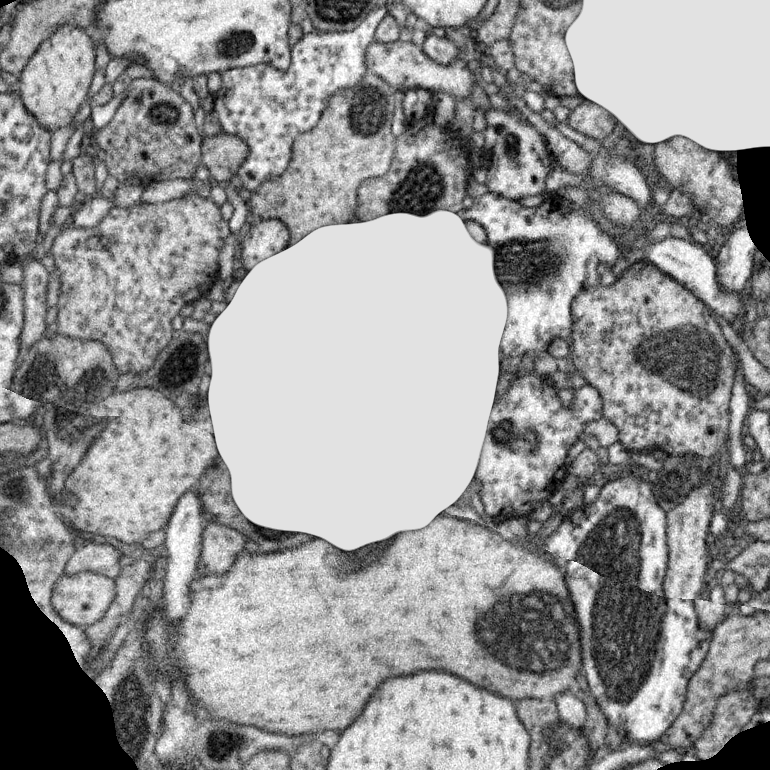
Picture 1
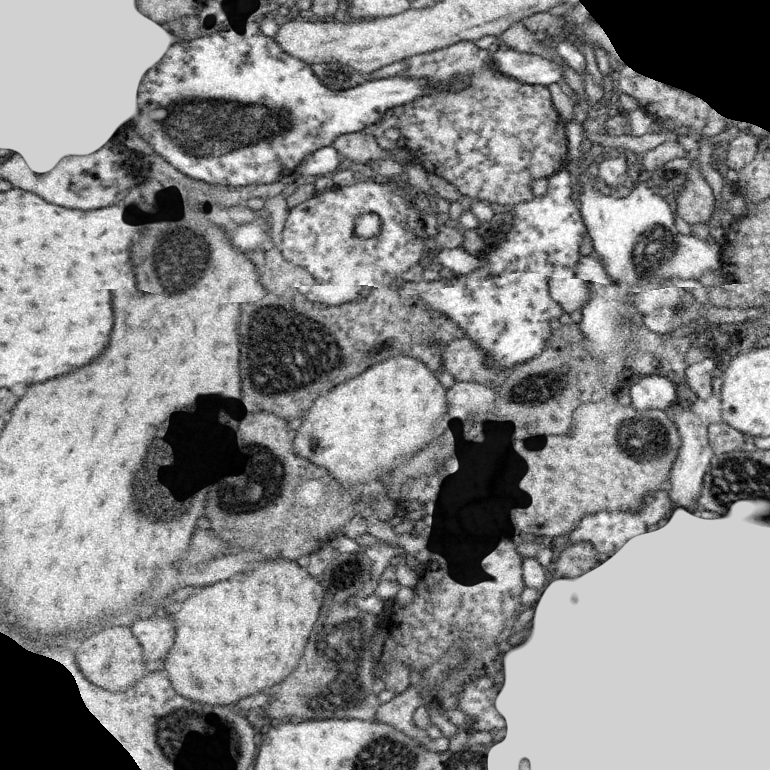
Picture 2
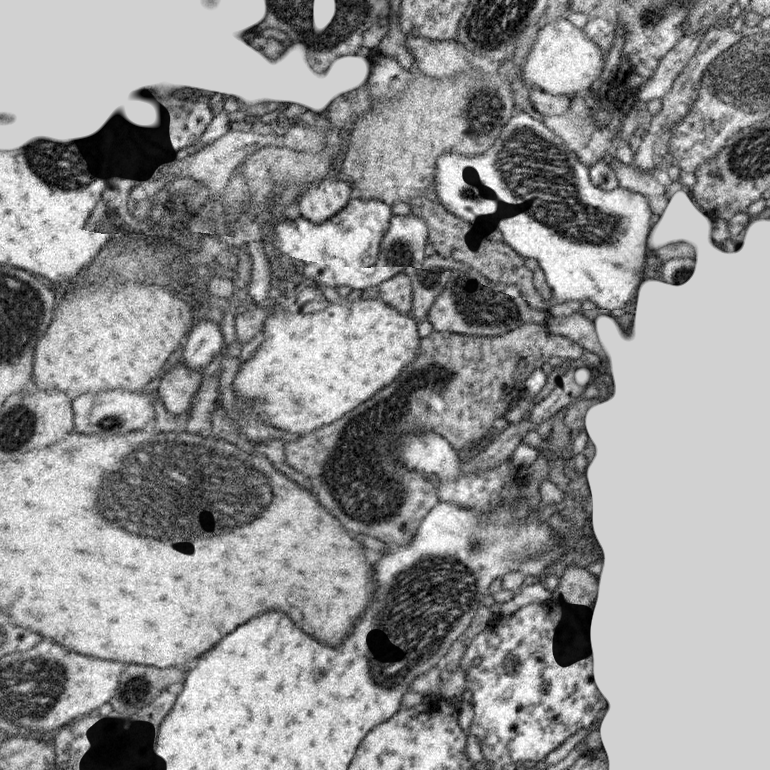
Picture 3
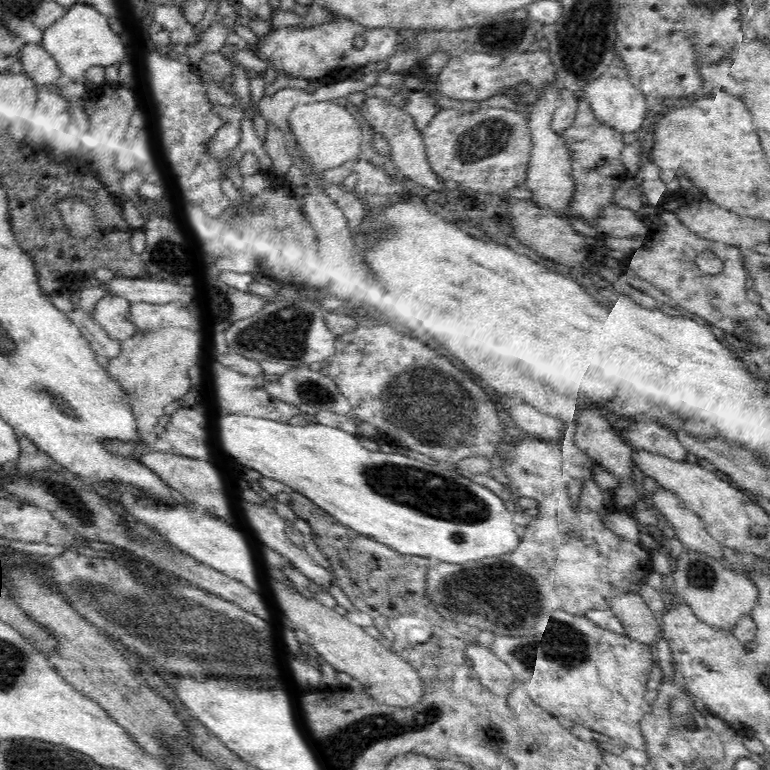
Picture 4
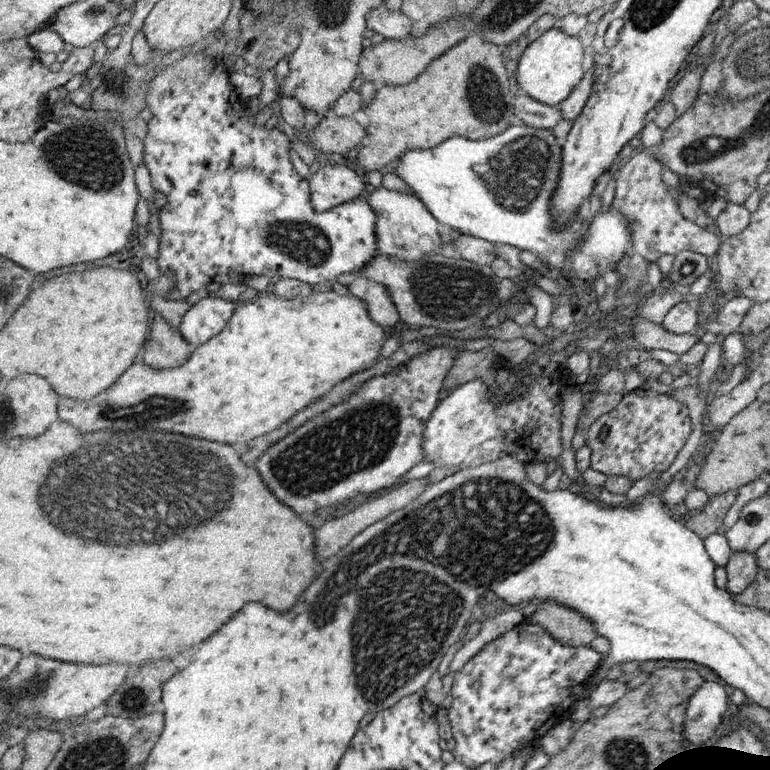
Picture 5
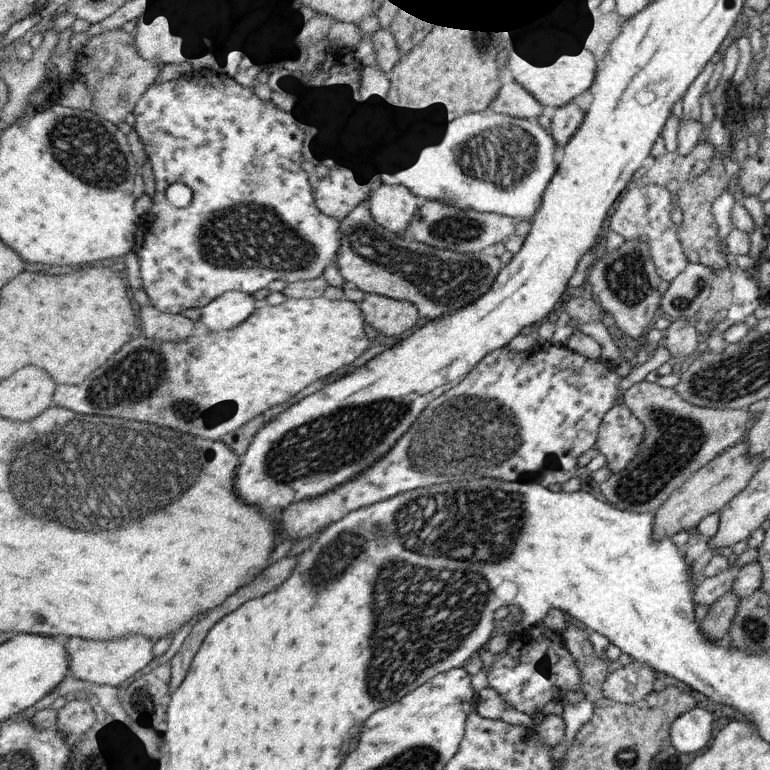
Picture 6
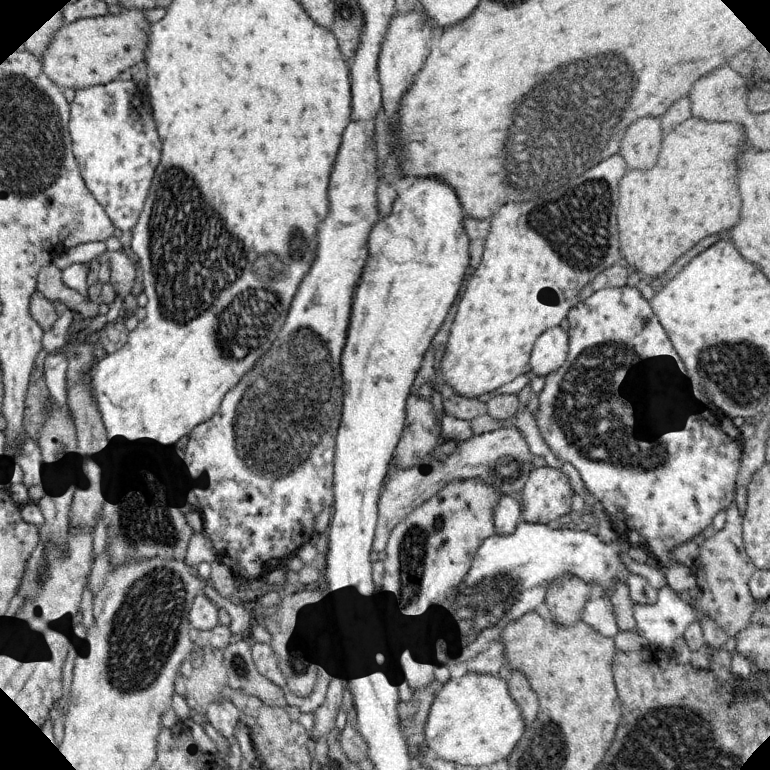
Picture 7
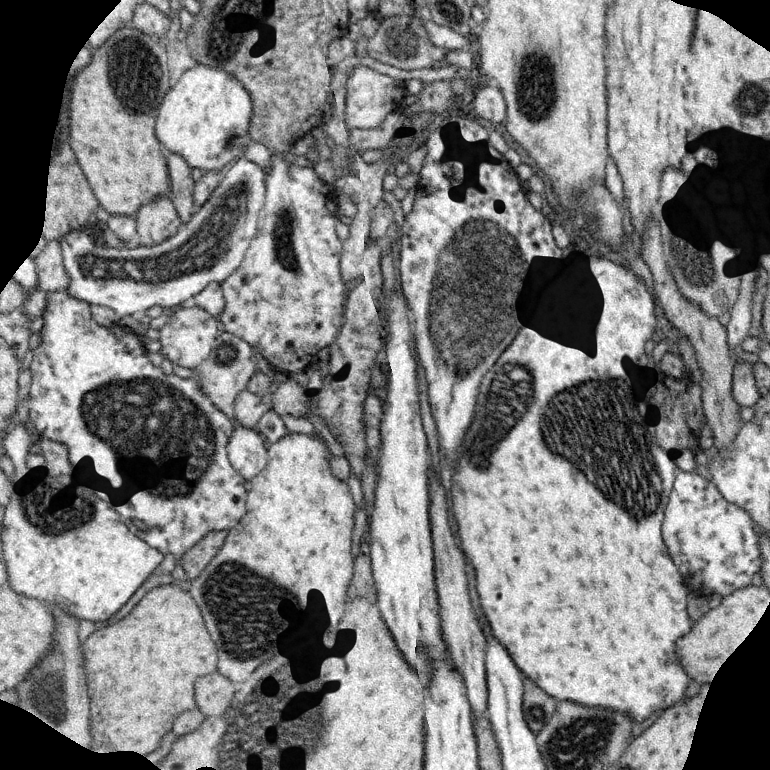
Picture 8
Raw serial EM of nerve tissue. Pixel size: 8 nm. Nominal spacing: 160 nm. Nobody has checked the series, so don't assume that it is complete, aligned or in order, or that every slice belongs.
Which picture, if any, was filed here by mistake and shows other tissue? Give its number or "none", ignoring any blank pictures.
4

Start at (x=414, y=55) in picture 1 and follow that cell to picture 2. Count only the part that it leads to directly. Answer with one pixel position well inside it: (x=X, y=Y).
(x=686, y=489)

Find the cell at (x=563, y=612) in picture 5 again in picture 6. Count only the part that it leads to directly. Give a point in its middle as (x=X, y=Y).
(x=594, y=670)

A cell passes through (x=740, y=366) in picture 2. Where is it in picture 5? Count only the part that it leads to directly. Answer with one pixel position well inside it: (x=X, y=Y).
(x=552, y=68)

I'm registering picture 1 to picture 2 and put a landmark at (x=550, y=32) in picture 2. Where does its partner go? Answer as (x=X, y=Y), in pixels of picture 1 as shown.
(x=746, y=298)

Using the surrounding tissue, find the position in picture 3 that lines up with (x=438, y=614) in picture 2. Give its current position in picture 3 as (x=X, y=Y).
(x=219, y=198)

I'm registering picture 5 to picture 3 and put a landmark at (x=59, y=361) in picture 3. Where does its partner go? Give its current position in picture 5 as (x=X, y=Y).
(x=44, y=362)

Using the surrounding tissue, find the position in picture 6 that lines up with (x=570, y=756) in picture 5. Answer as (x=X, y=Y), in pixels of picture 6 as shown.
(x=583, y=751)

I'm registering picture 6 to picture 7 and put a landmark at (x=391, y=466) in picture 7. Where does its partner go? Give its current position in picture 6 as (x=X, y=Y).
(x=449, y=313)

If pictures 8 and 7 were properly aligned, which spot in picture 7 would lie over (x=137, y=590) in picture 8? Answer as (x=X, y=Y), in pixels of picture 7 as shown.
(x=673, y=272)

